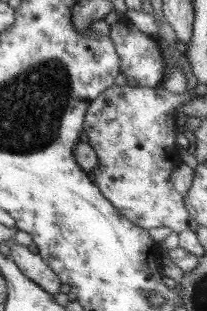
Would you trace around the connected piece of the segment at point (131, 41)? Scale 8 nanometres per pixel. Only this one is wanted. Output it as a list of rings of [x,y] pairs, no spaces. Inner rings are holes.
[[[129,20],[110,27],[110,41],[120,58],[120,72],[138,86],[155,88],[164,81],[164,61],[156,39],[142,33]]]

